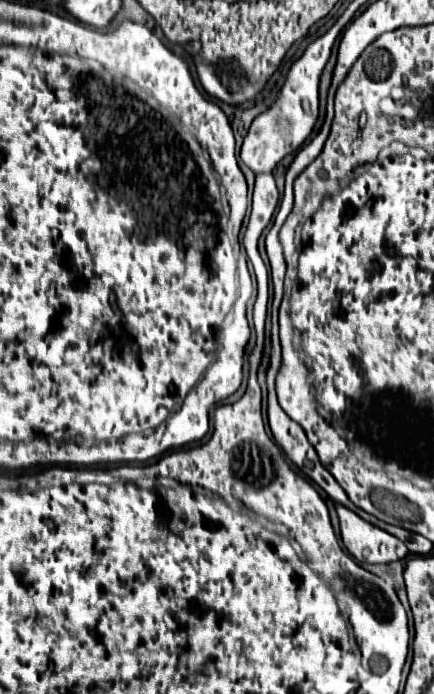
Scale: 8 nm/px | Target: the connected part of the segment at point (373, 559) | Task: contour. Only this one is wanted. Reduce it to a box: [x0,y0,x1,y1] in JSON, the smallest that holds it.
[336,503,408,563]

